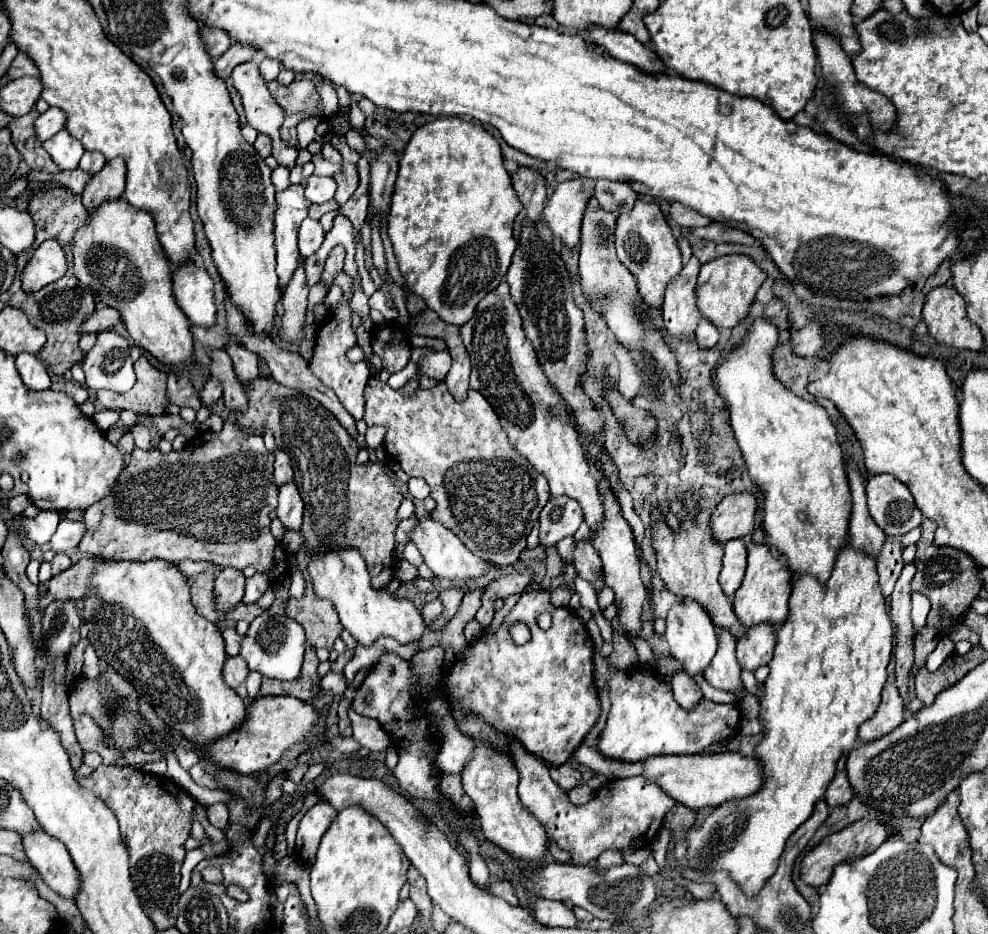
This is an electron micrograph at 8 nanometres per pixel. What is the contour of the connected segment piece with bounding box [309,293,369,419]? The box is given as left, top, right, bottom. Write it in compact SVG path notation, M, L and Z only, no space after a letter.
M343 293L335 311L331 311L323 323L319 325L317 331L317 339L315 339L315 353L313 359L309 363L309 369L313 371L313 375L317 375L317 379L321 379L321 383L325 383L327 387L331 387L339 401L343 403L343 407L355 417L355 419L363 419L363 411L365 411L365 385L369 379L369 365L365 361L361 363L351 363L347 359L347 351L353 349L357 345L357 335L355 331L351 331L351 309L349 309L349 299Z

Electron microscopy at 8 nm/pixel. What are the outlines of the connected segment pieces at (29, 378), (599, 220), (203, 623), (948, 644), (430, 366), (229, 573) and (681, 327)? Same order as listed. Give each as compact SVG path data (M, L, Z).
M19 353L17 355L17 369L19 369L19 375L21 375L23 383L29 389L43 391L43 389L51 387L51 377L49 377L45 365L37 359L37 355Z
M589 201L585 217L583 217L583 229L581 229L581 255L579 255L579 275L581 275L581 285L591 301L593 309L599 311L609 329L617 335L617 339L629 347L629 349L643 349L647 351L657 367L661 367L677 385L679 383L679 373L677 373L677 361L675 355L671 353L669 345L663 341L661 333L653 329L651 323L645 323L643 317L639 315L639 291L635 277L631 271L617 259L615 255L615 215L607 213L599 207L597 201Z
M151 559L151 561L99 561L89 595L83 601L83 621L89 629L89 641L97 657L123 675L139 695L155 709L155 713L173 729L181 731L191 743L203 745L227 735L245 719L243 699L231 691L223 681L221 669L227 659L221 631L215 623L199 615L191 603L187 575L179 571L177 563Z
M941 637L939 643L937 643L937 647L929 653L925 667L927 667L929 671L937 671L939 665L941 665L951 653L953 653L953 641L951 641L949 637Z
M431 351L431 353L425 353L419 361L419 371L421 375L426 375L431 379L437 379L437 381L443 381L447 371L451 367L451 355L449 353L437 353L437 351Z
M225 567L217 579L215 579L215 607L217 607L217 615L221 615L221 619L227 615L227 611L231 611L235 605L241 603L245 593L245 577L239 569L233 567Z
M691 257L687 265L683 265L681 273L673 277L665 291L665 303L663 303L663 319L669 335L683 339L689 337L701 319L701 313L697 309L697 297L695 297L695 285L697 285L697 273L701 263Z

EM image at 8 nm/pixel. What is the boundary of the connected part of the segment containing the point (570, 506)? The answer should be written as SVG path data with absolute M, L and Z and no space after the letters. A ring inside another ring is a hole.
M567 495L551 497L541 511L539 523L539 543L543 547L553 547L557 541L573 535L579 529L579 525L583 523L581 505Z

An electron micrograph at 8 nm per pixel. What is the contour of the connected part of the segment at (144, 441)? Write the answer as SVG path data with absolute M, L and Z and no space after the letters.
M135 425L135 427L131 427L131 433L133 433L133 437L135 437L135 445L139 447L139 449L143 449L143 451L149 451L149 447L151 447L151 435L149 435L149 429L145 427L145 425Z

